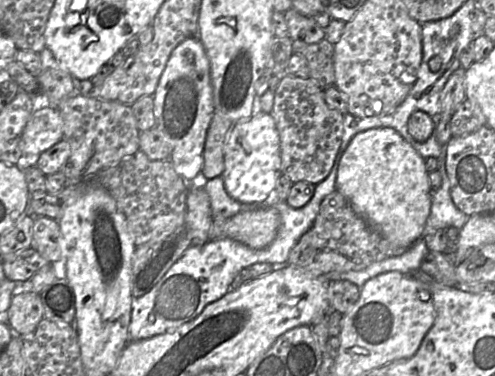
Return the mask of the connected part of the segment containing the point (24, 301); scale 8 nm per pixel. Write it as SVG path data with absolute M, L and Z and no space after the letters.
M23 292L12 296L8 308L8 325L17 335L25 335L35 330L44 318L40 295Z

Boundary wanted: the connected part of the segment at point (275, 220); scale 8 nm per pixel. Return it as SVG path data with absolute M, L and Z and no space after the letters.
M273 206L242 211L230 218L214 217L209 241L229 238L251 249L266 248L276 237L280 214Z

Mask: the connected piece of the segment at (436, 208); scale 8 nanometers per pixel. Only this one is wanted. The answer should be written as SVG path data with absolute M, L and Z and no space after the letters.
M445 146L437 159L439 161L438 170L442 176L442 183L439 189L432 193L431 210L425 225L424 236L451 226L461 230L469 217L460 211L452 200L450 181L446 172Z

